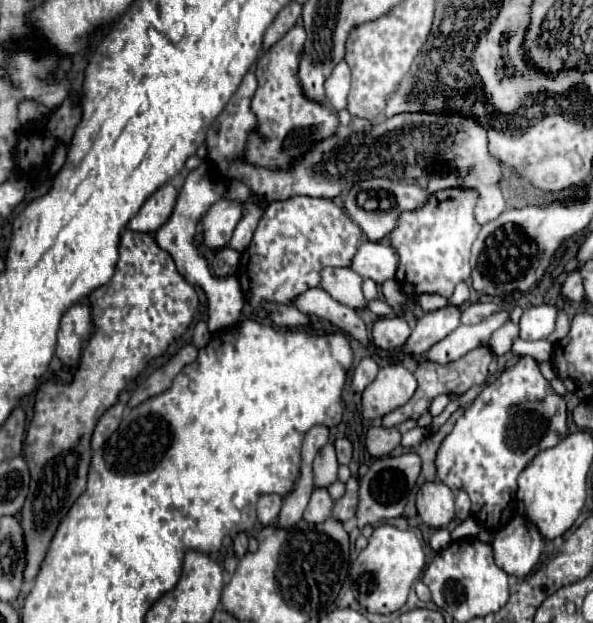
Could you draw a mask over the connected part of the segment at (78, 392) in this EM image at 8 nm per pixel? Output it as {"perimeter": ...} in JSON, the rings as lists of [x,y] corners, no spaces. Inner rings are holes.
{"perimeter":[[[124,229],[120,235],[120,259],[116,263],[114,279],[108,285],[102,285],[94,289],[88,295],[90,307],[92,307],[92,321],[94,321],[94,333],[82,353],[82,361],[78,371],[74,373],[74,381],[70,385],[56,383],[52,379],[38,385],[36,391],[36,403],[34,403],[34,417],[30,421],[26,441],[24,441],[24,457],[30,467],[30,491],[26,497],[26,503],[22,507],[22,533],[24,533],[24,545],[26,545],[26,569],[24,569],[24,583],[32,583],[40,571],[40,565],[48,553],[50,541],[70,511],[72,503],[80,497],[80,493],[86,489],[86,475],[90,467],[90,437],[92,431],[100,419],[100,415],[112,407],[118,401],[118,393],[124,391],[126,383],[136,379],[146,365],[160,357],[168,345],[178,339],[188,325],[194,319],[194,313],[198,309],[198,295],[190,283],[182,279],[182,275],[176,271],[174,259],[156,245],[154,237],[148,233],[134,233]],[[140,287],[140,293],[134,295],[128,289]]]}

